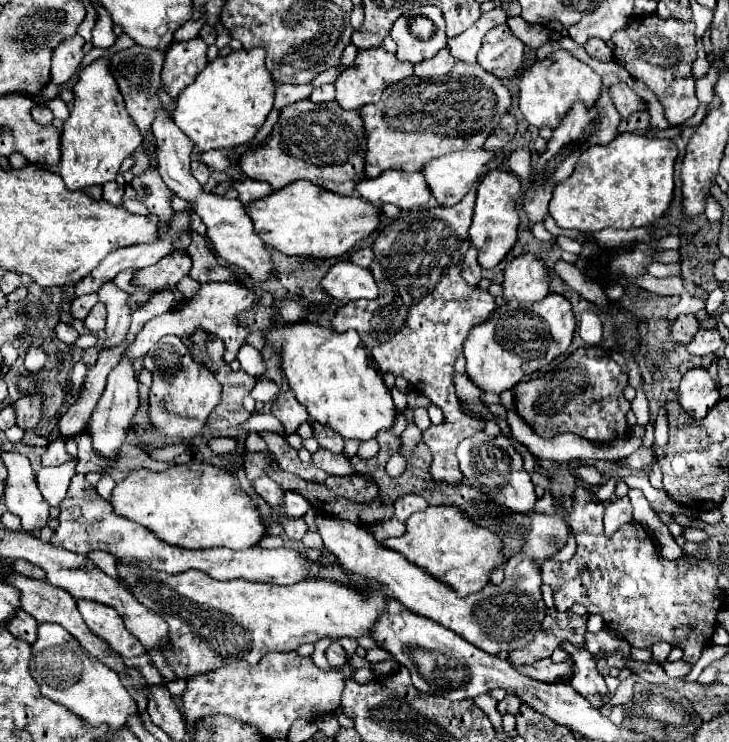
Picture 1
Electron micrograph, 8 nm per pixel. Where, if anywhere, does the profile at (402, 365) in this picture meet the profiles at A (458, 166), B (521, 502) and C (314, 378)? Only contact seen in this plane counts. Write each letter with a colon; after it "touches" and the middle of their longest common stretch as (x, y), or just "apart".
A: touches (459, 201)
B: touches (456, 454)
C: touches (363, 344)

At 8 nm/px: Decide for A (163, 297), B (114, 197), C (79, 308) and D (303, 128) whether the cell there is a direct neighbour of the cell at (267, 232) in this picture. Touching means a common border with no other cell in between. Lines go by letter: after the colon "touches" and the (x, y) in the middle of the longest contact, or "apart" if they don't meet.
A: apart
B: apart
C: apart
D: touches (317, 186)

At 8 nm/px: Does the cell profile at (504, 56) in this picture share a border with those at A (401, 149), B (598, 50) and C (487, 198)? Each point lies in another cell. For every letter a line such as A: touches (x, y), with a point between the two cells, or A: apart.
A: touches (489, 71)
B: apart
C: apart

